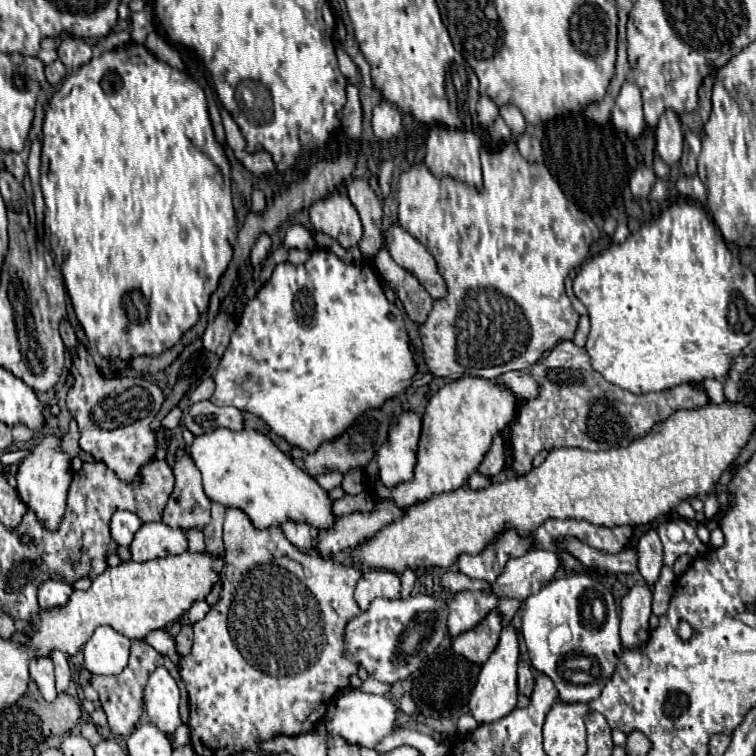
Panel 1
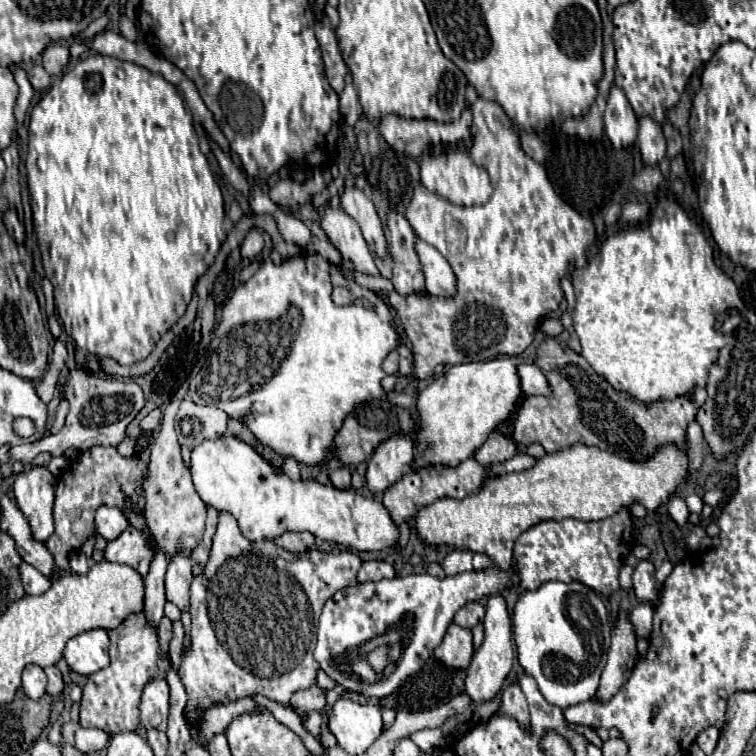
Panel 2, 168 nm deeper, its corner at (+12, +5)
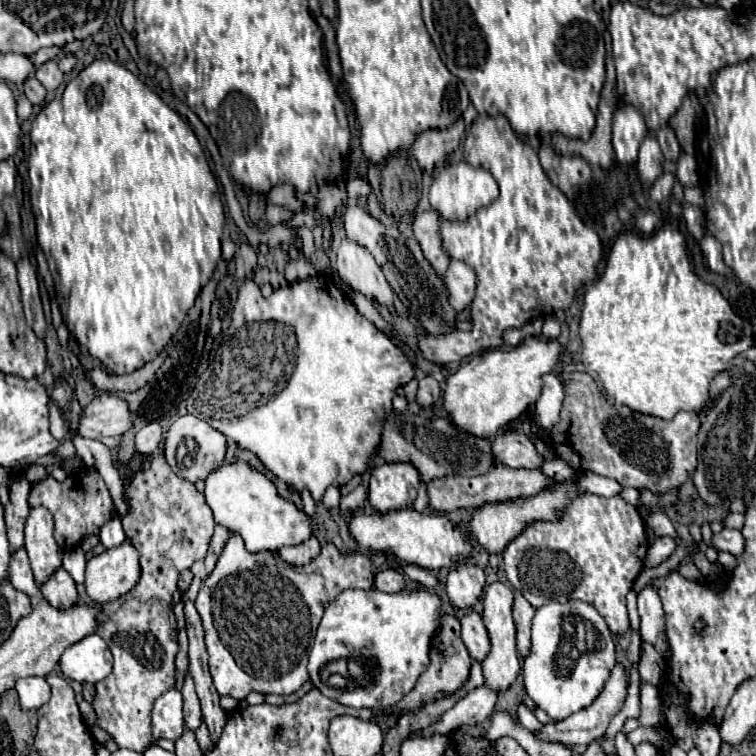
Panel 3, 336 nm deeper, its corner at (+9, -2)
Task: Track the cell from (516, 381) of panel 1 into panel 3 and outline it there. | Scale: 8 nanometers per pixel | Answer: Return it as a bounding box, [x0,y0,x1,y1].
[535,373,563,431]

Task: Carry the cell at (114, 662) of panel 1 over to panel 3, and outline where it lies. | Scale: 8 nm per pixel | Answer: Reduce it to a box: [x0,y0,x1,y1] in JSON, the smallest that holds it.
[59,633,113,683]

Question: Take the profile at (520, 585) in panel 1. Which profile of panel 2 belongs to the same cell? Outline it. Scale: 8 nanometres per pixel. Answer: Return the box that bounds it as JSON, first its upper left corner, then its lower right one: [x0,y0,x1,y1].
[314,568,514,698]

